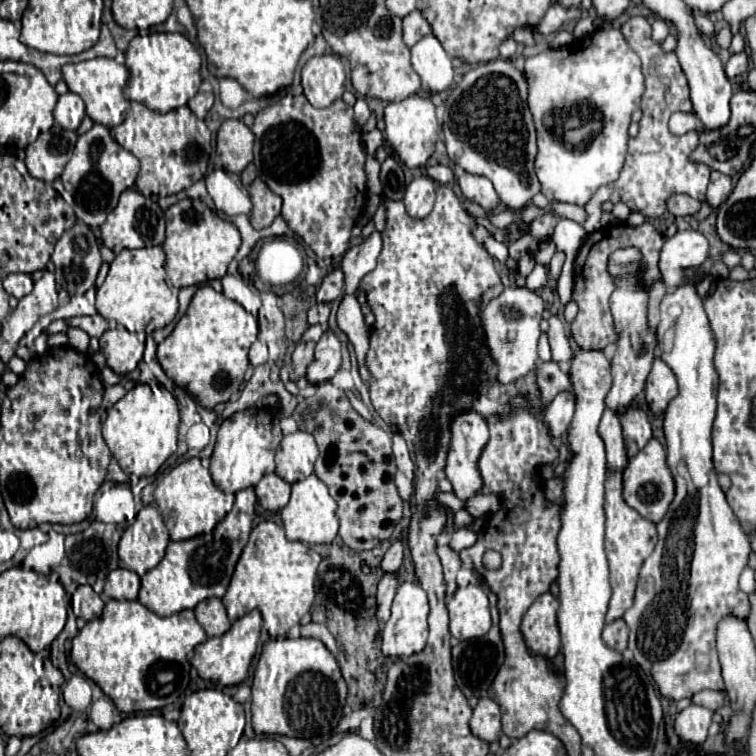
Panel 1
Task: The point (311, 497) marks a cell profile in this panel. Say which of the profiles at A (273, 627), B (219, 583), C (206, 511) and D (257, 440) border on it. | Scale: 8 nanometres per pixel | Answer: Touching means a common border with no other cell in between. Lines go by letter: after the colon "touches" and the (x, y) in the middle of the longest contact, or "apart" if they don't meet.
A: touches (295, 540)
B: apart
C: apart
D: apart

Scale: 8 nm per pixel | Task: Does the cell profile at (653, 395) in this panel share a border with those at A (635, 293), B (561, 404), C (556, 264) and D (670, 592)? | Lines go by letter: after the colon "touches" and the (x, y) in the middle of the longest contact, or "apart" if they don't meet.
A: touches (648, 374)
B: apart
C: apart
D: touches (675, 378)

